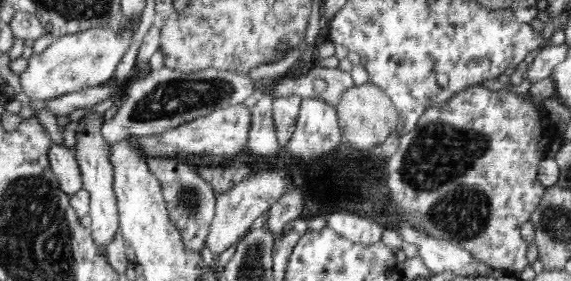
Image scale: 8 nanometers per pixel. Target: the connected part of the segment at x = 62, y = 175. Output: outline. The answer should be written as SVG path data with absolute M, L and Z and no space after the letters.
M52 143L48 160L62 192L71 196L83 188L81 170L74 150L66 147L64 143L62 145Z

